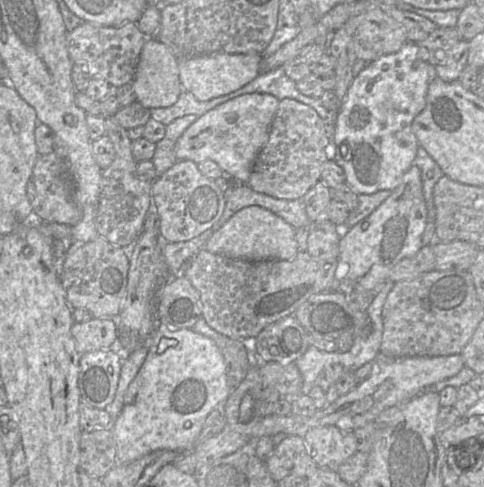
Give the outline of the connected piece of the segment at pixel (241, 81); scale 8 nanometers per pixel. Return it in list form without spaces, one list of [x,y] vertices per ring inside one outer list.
[[[213,53],[179,61],[179,80],[183,91],[192,93],[199,101],[209,101],[232,93],[261,73],[263,55],[259,53]]]

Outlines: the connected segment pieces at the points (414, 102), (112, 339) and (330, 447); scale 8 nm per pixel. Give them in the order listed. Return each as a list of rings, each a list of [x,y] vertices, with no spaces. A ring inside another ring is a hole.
[[[406,42],[399,51],[368,63],[354,77],[338,111],[334,134],[335,145],[338,148],[347,146],[349,154],[343,157],[336,151],[333,160],[344,169],[345,182],[358,195],[373,194],[381,190],[394,191],[401,184],[405,173],[413,166],[419,143],[412,130],[412,123],[426,106],[432,77],[434,77],[434,67],[422,59],[421,47],[410,42]]]
[[[92,318],[87,322],[74,323],[71,335],[80,355],[98,350],[118,351],[118,327],[113,320]]]
[[[336,426],[311,428],[303,436],[303,439],[308,454],[319,468],[336,471],[358,451],[354,431],[343,430]]]

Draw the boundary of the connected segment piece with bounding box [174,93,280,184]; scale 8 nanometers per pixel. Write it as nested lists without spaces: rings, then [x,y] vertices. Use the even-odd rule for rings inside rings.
[[[250,93],[238,96],[209,110],[192,123],[177,140],[174,147],[176,159],[178,161],[189,160],[197,164],[207,160],[216,162],[225,173],[247,184],[255,160],[269,139],[279,103],[280,100],[271,94]]]

